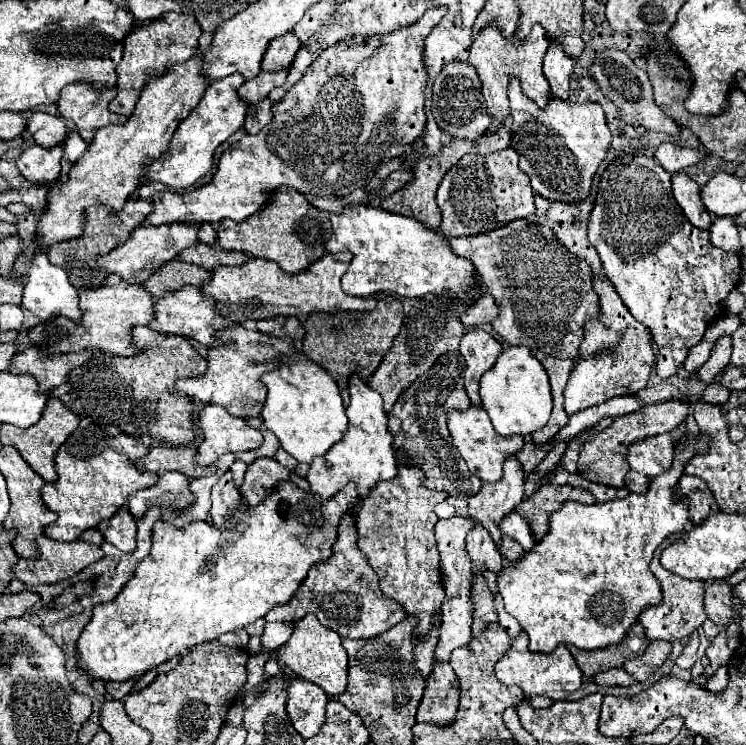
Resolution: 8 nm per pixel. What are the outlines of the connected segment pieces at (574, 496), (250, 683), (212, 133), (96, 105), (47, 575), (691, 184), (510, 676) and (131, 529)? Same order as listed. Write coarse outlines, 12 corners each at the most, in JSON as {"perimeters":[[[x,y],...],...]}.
{"perimeters":[[[544,484],[516,512],[542,540],[550,514],[568,500],[596,502],[584,488]],[[306,614],[280,652],[248,660],[244,692],[256,686],[264,662],[284,662],[328,696],[348,684],[342,638]],[[246,78],[212,80],[144,182],[198,182],[246,120]],[[68,84],[58,112],[70,118],[84,142],[98,128],[124,124],[112,114],[114,88]],[[36,538],[38,556],[18,558],[26,586],[66,580],[104,558],[90,542]],[[686,172],[672,174],[672,192],[684,216],[708,230],[712,216],[700,186]],[[524,632],[496,662],[506,686],[566,700],[584,682],[564,644],[530,652]],[[122,506],[98,530],[122,552],[136,548],[136,520]]]}

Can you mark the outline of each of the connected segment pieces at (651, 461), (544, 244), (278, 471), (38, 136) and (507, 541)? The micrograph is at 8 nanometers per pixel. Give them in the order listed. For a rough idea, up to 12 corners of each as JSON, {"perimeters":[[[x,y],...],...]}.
{"perimeters":[[[658,434],[628,446],[630,470],[658,476],[674,460],[674,438]],[[514,220],[446,238],[472,260],[506,344],[580,358],[588,262]],[[276,458],[248,466],[240,494],[256,506],[290,470]],[[34,112],[26,134],[52,148],[66,140],[68,126],[60,116]],[[504,536],[500,554],[504,562],[514,562],[524,554],[516,540]]]}

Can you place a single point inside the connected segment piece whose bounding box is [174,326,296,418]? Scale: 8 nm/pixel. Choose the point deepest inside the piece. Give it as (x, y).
(232, 380)

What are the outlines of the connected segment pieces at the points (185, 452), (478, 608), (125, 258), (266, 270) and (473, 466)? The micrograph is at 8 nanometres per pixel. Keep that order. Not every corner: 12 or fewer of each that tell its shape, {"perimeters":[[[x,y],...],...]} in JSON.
{"perimeters":[[[152,446],[134,462],[142,472],[210,476],[216,466],[198,466],[192,446]],[[480,574],[474,576],[474,632],[482,632],[498,614]],[[140,224],[98,256],[106,274],[142,284],[198,242],[198,226]],[[350,252],[304,272],[248,258],[200,286],[230,324],[372,310],[340,278]],[[482,406],[448,412],[448,430],[466,466],[482,482],[524,446],[500,436]]]}

